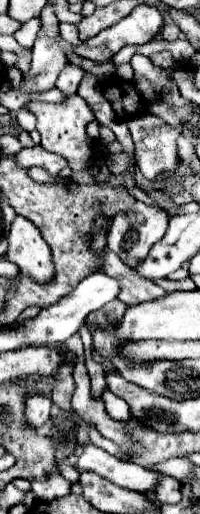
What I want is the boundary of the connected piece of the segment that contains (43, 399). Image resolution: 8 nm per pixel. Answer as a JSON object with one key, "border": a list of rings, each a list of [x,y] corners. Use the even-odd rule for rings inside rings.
{"border":[[[36,393],[26,399],[26,421],[30,427],[40,427],[50,419],[50,407],[52,399],[48,395]]]}

